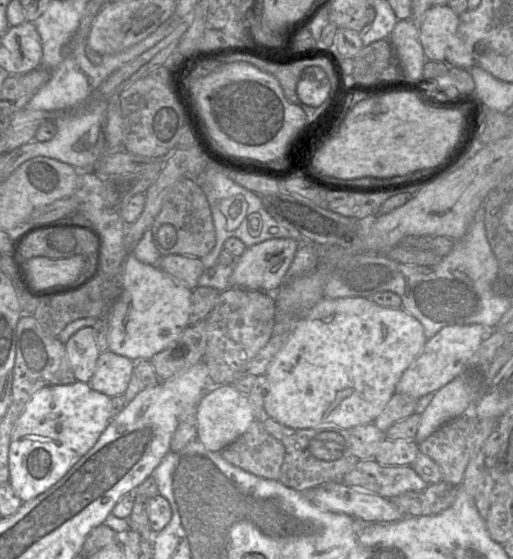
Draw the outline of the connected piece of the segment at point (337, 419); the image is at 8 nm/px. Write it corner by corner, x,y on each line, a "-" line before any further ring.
367,297
323,298
295,322
287,342
274,356
267,368
265,375
268,380
268,393
263,406
265,414
267,417
292,429
339,427
350,430
360,425
371,424
395,394
396,384
400,377
421,354
426,342
427,338
422,324
402,307
379,306

